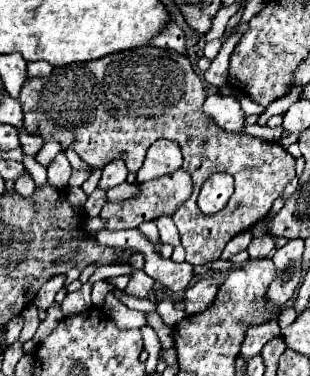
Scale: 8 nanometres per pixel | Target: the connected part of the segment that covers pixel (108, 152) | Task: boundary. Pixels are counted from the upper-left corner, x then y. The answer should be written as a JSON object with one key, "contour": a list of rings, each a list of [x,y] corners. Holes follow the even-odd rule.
{"contour":[[[146,44],[140,48],[108,54],[100,60],[62,66],[56,68],[48,78],[28,78],[18,100],[24,110],[24,128],[28,132],[38,132],[42,138],[56,138],[62,148],[74,148],[78,156],[92,168],[104,168],[110,160],[122,158],[128,170],[136,172],[136,150],[148,150],[152,138],[176,140],[184,156],[182,168],[192,176],[194,182],[192,196],[176,210],[174,216],[174,224],[180,230],[182,246],[186,250],[186,262],[190,264],[208,264],[218,260],[228,240],[242,230],[250,230],[254,222],[258,222],[270,210],[274,200],[294,178],[294,156],[280,144],[266,142],[250,134],[232,134],[220,130],[220,126],[202,110],[206,100],[202,80],[194,74],[190,60],[180,52],[170,52]],[[215,172],[234,176],[234,194],[220,212],[206,216],[196,206],[196,198],[202,182]]]}

